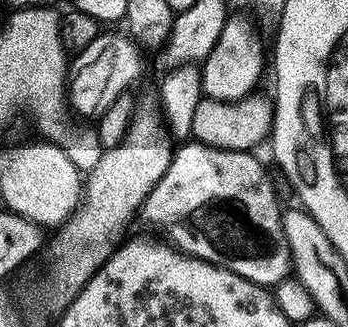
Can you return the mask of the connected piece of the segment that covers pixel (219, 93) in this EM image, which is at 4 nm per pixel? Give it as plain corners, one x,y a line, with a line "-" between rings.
249,16
237,17
241,18
226,17
223,32
219,32
219,40
215,40
215,48
211,48
200,67
202,88
206,98
224,102
243,100
258,89
257,81
261,78
261,72
264,68
266,71
267,50
261,47
261,38
257,35
258,27
254,19

